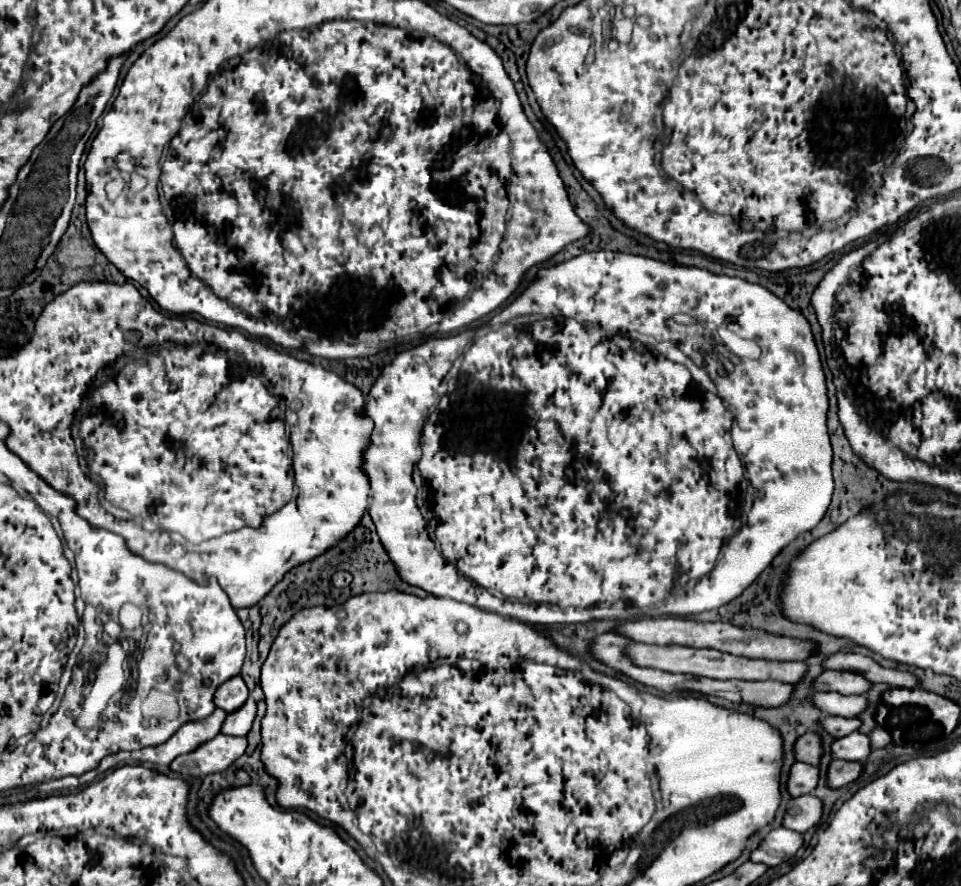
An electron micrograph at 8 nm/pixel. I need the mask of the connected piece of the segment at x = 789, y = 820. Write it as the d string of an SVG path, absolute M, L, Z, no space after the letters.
M804 795L804 797L790 799L788 811L784 815L784 827L798 831L798 833L806 833L808 829L820 823L822 807L824 803L816 795Z

